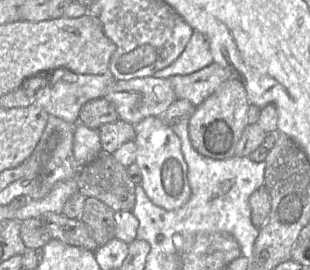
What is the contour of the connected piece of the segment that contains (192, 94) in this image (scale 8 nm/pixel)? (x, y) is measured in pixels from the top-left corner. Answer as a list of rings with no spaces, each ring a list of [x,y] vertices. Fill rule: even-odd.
[[[213,62],[189,75],[168,77],[177,99],[190,101],[196,108],[226,80],[232,77],[229,69]]]

